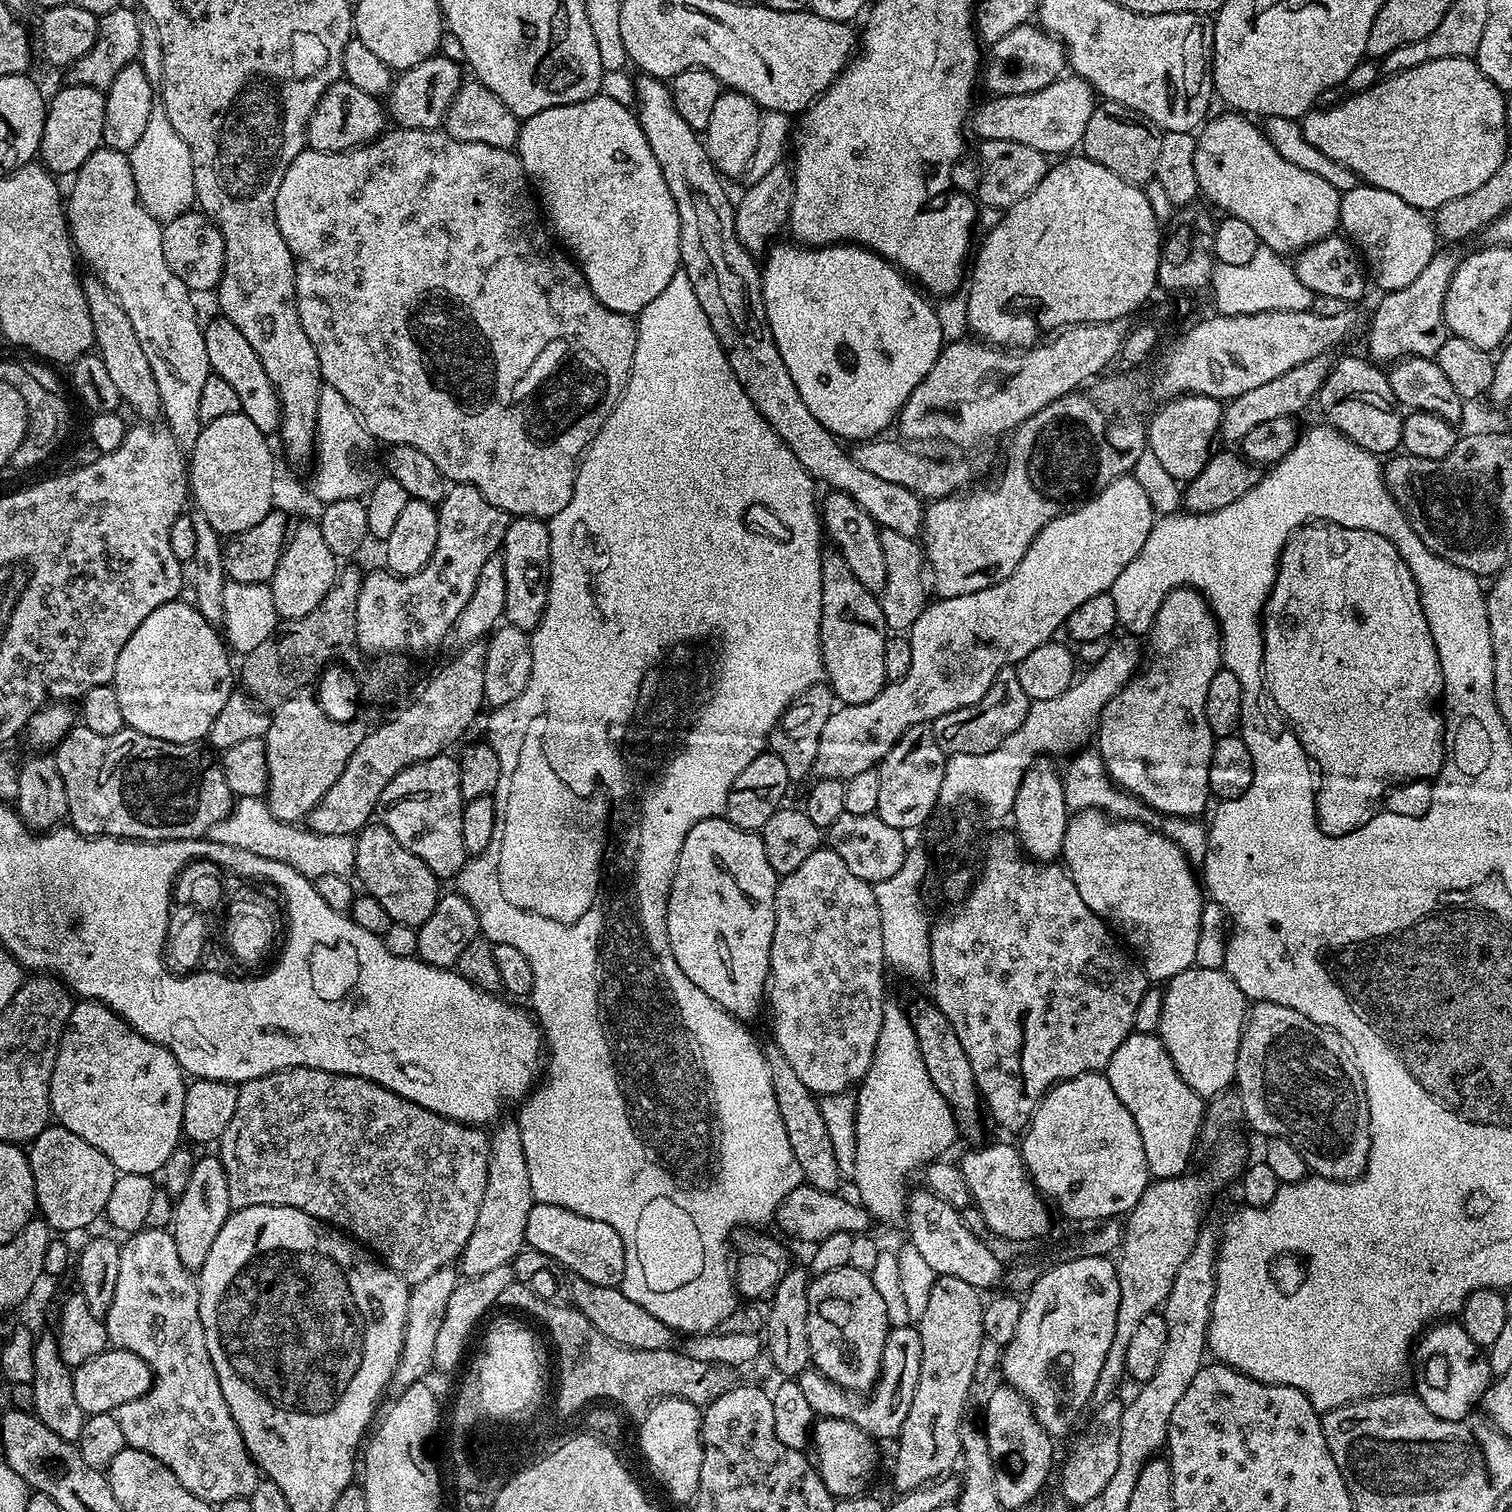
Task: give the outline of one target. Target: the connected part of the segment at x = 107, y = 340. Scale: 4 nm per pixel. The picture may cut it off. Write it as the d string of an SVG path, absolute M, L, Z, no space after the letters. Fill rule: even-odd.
M88 274L82 280L86 306L90 310L90 322L94 322L95 351L102 358L110 379L118 390L121 401L129 404L144 422L155 421L161 415L158 398L158 382L154 382L154 370L150 370L150 362L138 342L138 334L134 334L134 326L130 318L126 318L126 310L118 306L114 294L95 276Z

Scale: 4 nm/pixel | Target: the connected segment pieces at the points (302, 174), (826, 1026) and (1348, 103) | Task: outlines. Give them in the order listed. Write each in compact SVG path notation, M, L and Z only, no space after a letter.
M393 127L376 137L369 144L361 144L359 148L352 148L349 152L319 152L313 148L300 152L294 162L290 162L290 170L286 170L286 178L282 178L282 186L278 186L278 198L276 199L276 221L278 230L282 230L282 238L290 250L293 260L296 262L296 309L302 322L302 330L306 330L306 338L314 346L320 363L320 379L325 385L334 387L338 393L346 398L356 411L363 424L364 431L369 437L377 436L384 446L405 444L414 446L414 450L422 450L434 466L445 478L445 481L474 486L494 506L498 506L509 517L534 516L537 518L551 518L570 502L574 494L574 482L576 481L577 461L587 452L589 444L598 434L598 430L606 422L606 418L614 410L619 402L620 395L624 393L624 387L628 381L628 375L634 362L634 346L636 345L636 320L631 316L610 310L598 302L594 296L594 290L586 282L581 274L575 259L566 255L565 249L554 245L553 237L549 229L542 223L542 212L538 207L537 197L530 187L528 175L520 157L511 148L499 148L498 146L486 146L482 142L458 142L458 138L450 138L448 133L434 128L401 128Z
M831 846L814 850L798 870L779 877L774 898L766 1012L772 1015L775 1047L817 1097L849 1091L851 1084L859 1085L870 1070L886 1003L884 972L882 918L878 918L872 885L853 874Z
M1438 58L1383 78L1385 80L1346 97L1333 108L1317 107L1307 113L1302 120L1304 140L1326 154L1326 158L1342 162L1342 166L1349 168L1363 183L1390 190L1390 194L1398 194L1402 202L1421 210L1440 208L1450 202L1450 198L1462 198L1462 194L1470 194L1470 190L1478 190L1478 186L1490 182L1490 174L1502 166L1510 152L1505 93L1482 74L1475 59Z

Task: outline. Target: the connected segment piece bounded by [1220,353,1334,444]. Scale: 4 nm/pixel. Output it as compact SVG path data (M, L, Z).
M1329 353L1318 355L1274 378L1273 381L1266 382L1257 389L1248 390L1245 394L1229 401L1225 405L1223 422L1220 424L1221 439L1236 444L1259 423L1270 422L1273 418L1298 415L1297 413L1302 411L1311 399L1313 401L1319 395L1320 388L1332 371L1333 363L1333 357Z

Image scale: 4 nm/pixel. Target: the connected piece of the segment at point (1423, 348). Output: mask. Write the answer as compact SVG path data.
M1437 250L1430 262L1426 262L1426 270L1422 270L1410 286L1385 292L1379 297L1380 305L1373 310L1372 325L1368 328L1367 355L1373 361L1395 362L1405 356L1436 357L1438 350L1442 350L1442 342L1446 342L1450 335L1444 320L1444 295L1448 293L1448 283L1454 278L1460 261L1459 255Z

